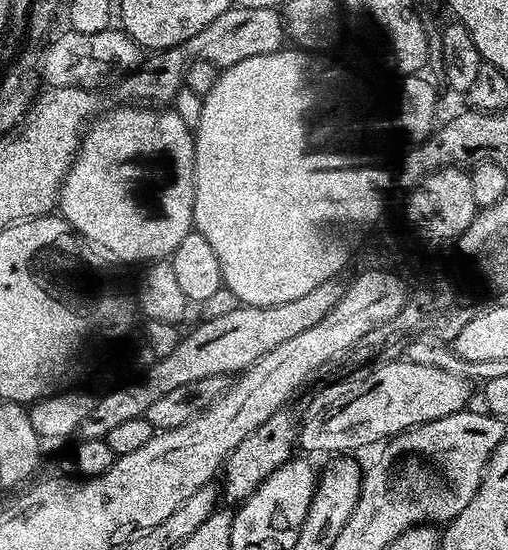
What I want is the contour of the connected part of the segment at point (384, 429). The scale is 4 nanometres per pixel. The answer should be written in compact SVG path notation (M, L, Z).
M406 360L381 364L381 368L373 368L366 376L353 376L325 388L309 404L309 412L305 412L297 446L300 451L308 450L311 454L347 456L355 452L351 450L382 443L403 430L466 410L472 391L468 379L453 376L453 372L444 372L441 368Z

